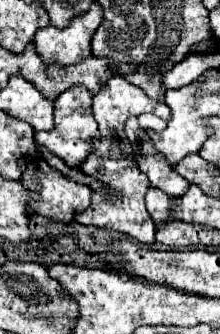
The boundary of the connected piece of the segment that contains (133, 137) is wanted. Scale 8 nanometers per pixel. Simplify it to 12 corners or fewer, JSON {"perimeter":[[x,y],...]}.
{"perimeter":[[128,117],[124,131],[150,185],[172,197],[190,183],[162,153],[154,151],[138,117]]}

